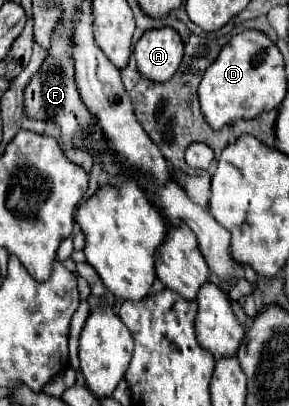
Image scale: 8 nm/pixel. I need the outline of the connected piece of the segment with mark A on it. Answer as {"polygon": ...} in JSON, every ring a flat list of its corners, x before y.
{"polygon":[[155,28,135,44,137,70,151,82,167,82,183,60,183,42,173,28]]}

